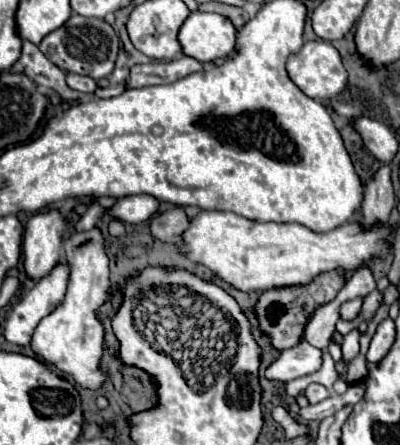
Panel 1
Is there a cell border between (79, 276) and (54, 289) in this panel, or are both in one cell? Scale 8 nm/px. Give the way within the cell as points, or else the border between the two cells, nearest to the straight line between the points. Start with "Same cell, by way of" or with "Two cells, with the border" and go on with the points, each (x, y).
Two cells, with the border (38, 325), (44, 317), (48, 317), (57, 306), (61, 305), (61, 302), (64, 302), (69, 283), (69, 265), (63, 258)

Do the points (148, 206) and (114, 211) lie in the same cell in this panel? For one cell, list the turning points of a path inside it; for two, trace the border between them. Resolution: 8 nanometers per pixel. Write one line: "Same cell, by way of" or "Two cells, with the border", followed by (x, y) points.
Same cell, by way of (135, 215)

